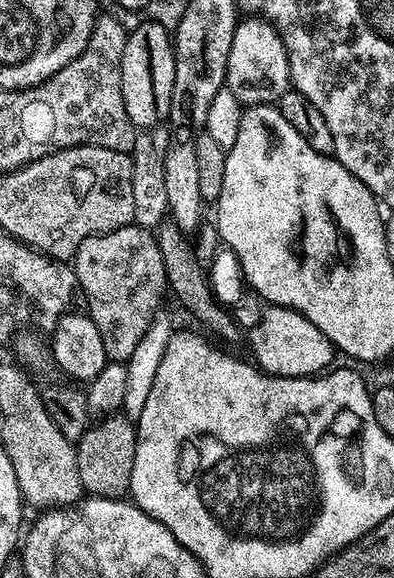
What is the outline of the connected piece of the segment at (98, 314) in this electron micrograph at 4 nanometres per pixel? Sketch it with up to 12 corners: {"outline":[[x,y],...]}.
{"outline":[[155,233],[84,238],[72,267],[107,361],[130,360],[167,289]]}

